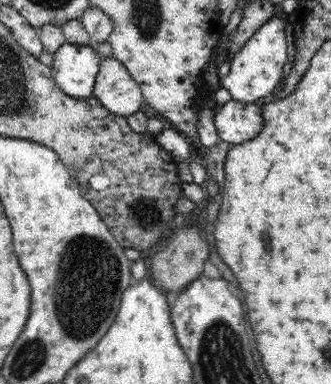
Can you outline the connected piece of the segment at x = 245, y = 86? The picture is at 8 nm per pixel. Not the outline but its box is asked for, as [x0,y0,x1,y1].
[220,16,290,103]

